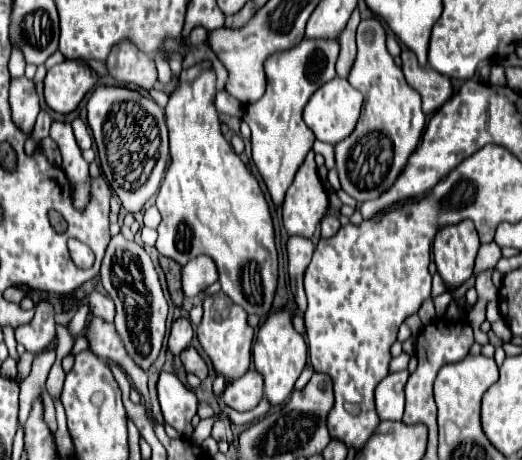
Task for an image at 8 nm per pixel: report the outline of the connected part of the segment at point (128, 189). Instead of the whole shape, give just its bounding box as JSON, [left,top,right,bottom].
[86,85,168,211]

